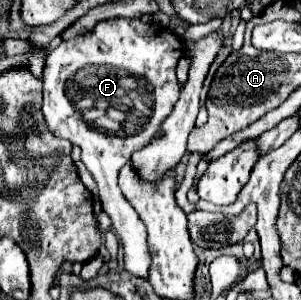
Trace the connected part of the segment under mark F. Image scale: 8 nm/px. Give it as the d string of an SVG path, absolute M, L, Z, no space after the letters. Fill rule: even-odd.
M116 17L108 21L98 21L92 31L62 41L54 51L48 53L44 65L42 113L46 125L54 135L60 135L62 139L68 139L74 145L82 147L82 161L98 183L104 213L108 213L108 217L112 219L112 227L124 245L126 271L136 277L148 277L150 257L146 245L146 227L136 215L134 207L120 193L118 173L130 161L132 153L140 151L140 147L144 147L144 143L148 143L148 139L152 139L156 131L160 131L160 123L164 123L164 119L172 113L172 107L176 105L180 95L176 63L182 53L184 43L176 39L170 29L156 29L154 25L146 25L138 19ZM78 71L82 71L82 77L74 77Z

